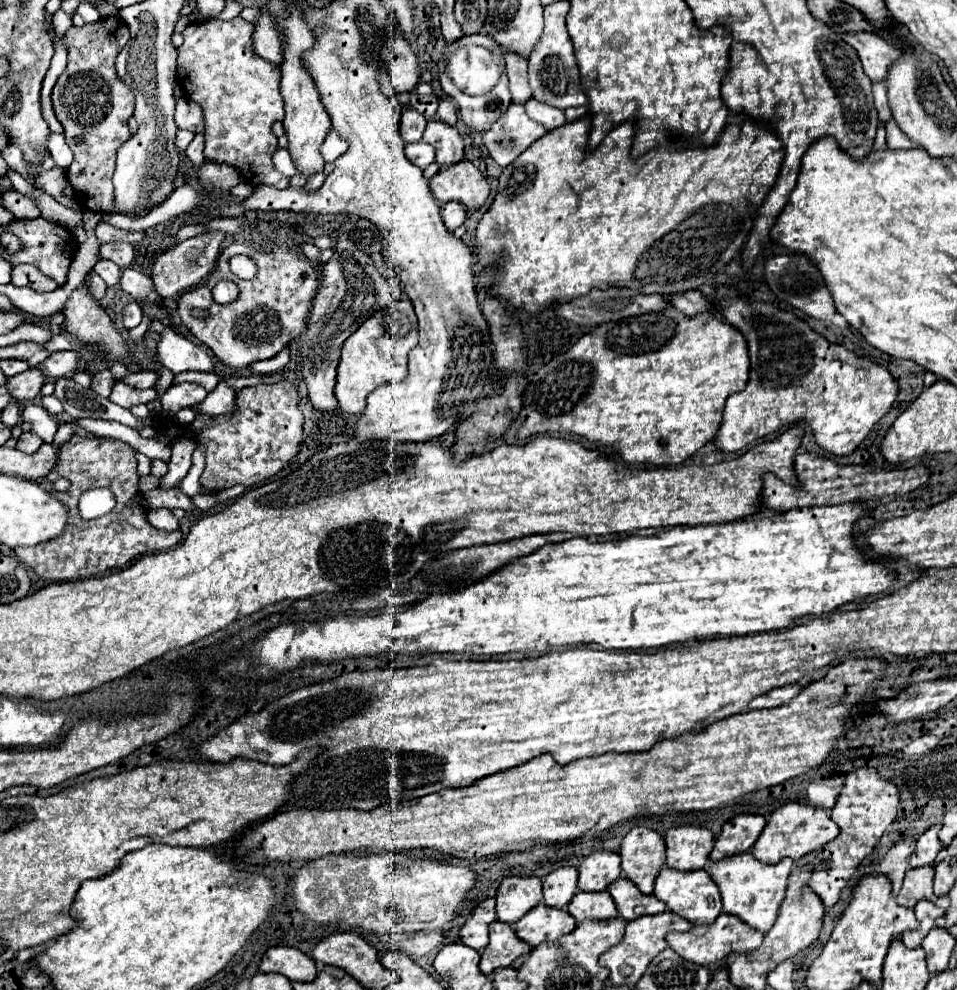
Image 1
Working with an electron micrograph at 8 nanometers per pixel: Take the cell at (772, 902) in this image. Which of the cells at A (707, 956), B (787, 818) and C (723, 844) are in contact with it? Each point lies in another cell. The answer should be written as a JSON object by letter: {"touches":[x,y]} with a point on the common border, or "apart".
{"A":{"touches":[744,922]},"B":{"touches":[771,863]},"C":{"touches":[730,857]}}

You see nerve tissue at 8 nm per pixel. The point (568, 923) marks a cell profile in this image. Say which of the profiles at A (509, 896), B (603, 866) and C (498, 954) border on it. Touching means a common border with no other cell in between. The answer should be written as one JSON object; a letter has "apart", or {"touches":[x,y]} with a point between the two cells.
{"A":{"touches":[527,911]},"B":"apart","C":{"touches":[520,938]}}

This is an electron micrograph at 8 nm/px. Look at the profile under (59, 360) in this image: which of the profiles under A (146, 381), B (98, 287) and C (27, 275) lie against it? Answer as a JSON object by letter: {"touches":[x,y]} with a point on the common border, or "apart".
{"A":"apart","B":"apart","C":"apart"}

